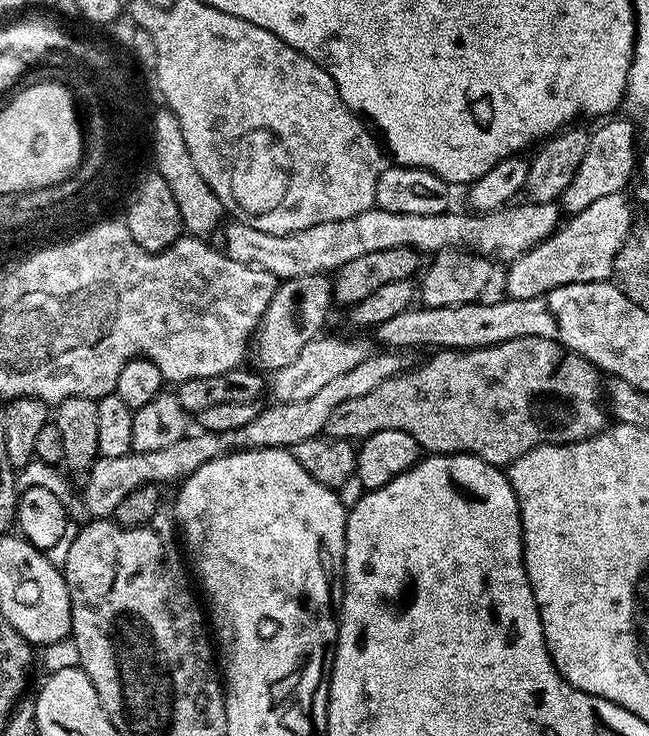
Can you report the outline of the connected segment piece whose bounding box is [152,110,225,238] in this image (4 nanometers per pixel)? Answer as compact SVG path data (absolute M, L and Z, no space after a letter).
M161 110L152 120L152 152L156 155L155 171L166 178L166 186L170 186L170 194L174 194L174 202L178 202L178 214L184 219L184 232L197 238L208 238L212 231L219 229L225 210L220 200L206 186L206 178L198 174L198 166L194 166L194 158L190 158L190 150L186 150L186 138L182 138L182 126L178 126L178 118L174 113Z

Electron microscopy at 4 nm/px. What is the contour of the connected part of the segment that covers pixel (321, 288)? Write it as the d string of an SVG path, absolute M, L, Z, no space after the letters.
M327 275L279 281L274 298L266 308L266 314L262 314L256 334L250 341L251 363L261 373L271 374L294 362L306 342L317 339L325 331L324 323L328 320L331 308L334 308L334 301L330 295L330 280Z

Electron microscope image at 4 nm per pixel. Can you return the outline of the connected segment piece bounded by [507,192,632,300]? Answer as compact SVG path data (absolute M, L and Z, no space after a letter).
M615 192L606 194L606 198L598 198L598 202L575 213L525 256L511 261L507 265L507 295L513 300L525 300L574 282L608 280L613 275L616 256L630 239L632 208L626 197L624 192Z

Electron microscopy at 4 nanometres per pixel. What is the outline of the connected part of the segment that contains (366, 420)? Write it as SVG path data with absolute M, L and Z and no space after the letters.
M527 336L526 338L514 338L504 344L496 344L492 348L473 348L471 350L440 350L425 362L421 368L413 372L401 370L396 375L382 382L382 386L374 386L370 394L362 394L362 398L350 398L350 402L342 402L342 406L334 406L326 425L327 435L335 440L351 440L359 442L370 434L378 434L378 430L402 430L410 434L419 442L421 449L428 454L459 454L461 456L477 456L487 464L497 466L510 466L518 458L522 458L530 450L534 450L542 443L546 444L577 444L579 440L585 440L591 436L597 436L606 427L606 404L602 399L602 373L595 368L586 358L574 354L568 348L564 348L558 342Z

